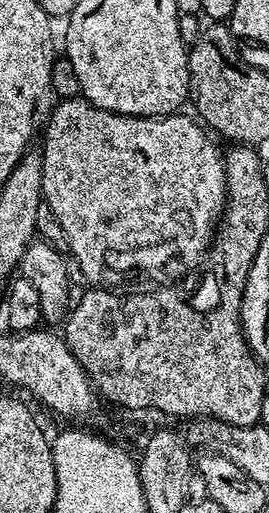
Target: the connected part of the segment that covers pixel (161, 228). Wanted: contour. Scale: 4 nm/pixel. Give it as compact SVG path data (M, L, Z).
M83 96L70 97L61 100L49 112L46 124L42 129L44 145L42 152L42 187L44 188L44 201L46 209L56 216L64 237L68 240L67 252L71 260L80 268L80 273L92 287L120 287L123 281L152 281L153 286L163 287L173 283L183 282L183 277L195 267L205 256L210 245L210 238L214 233L214 226L224 215L224 202L228 200L226 175L224 174L224 158L222 149L219 149L210 136L209 130L199 120L191 116L169 115L166 117L127 117L124 113L111 113L99 109L85 101Z

